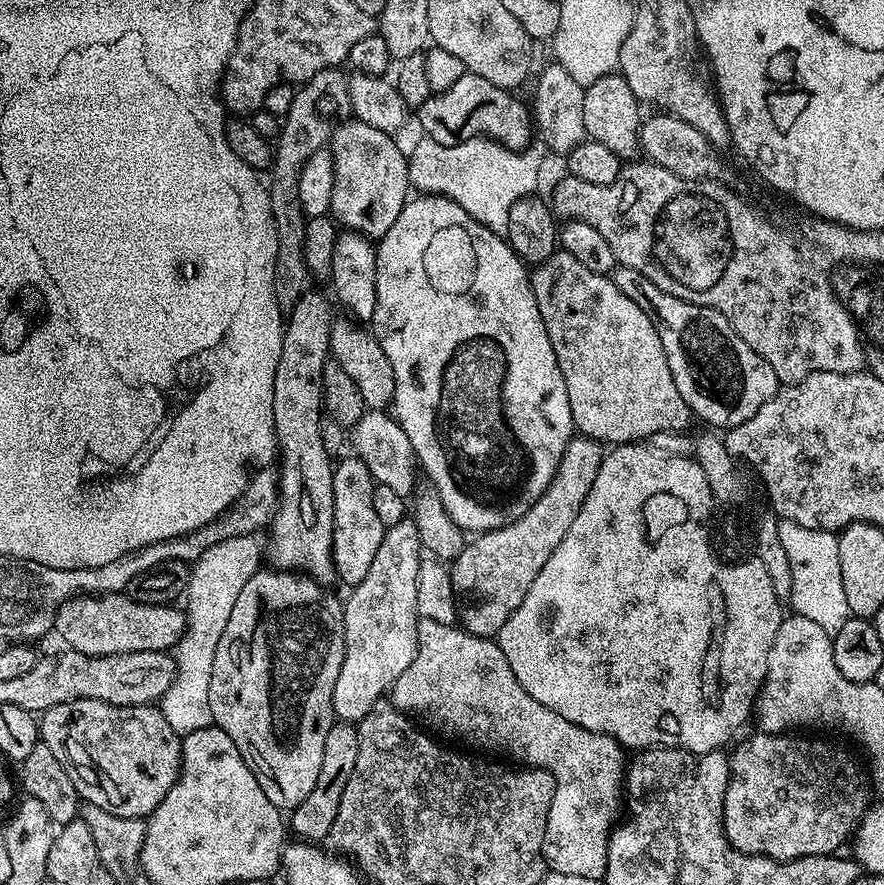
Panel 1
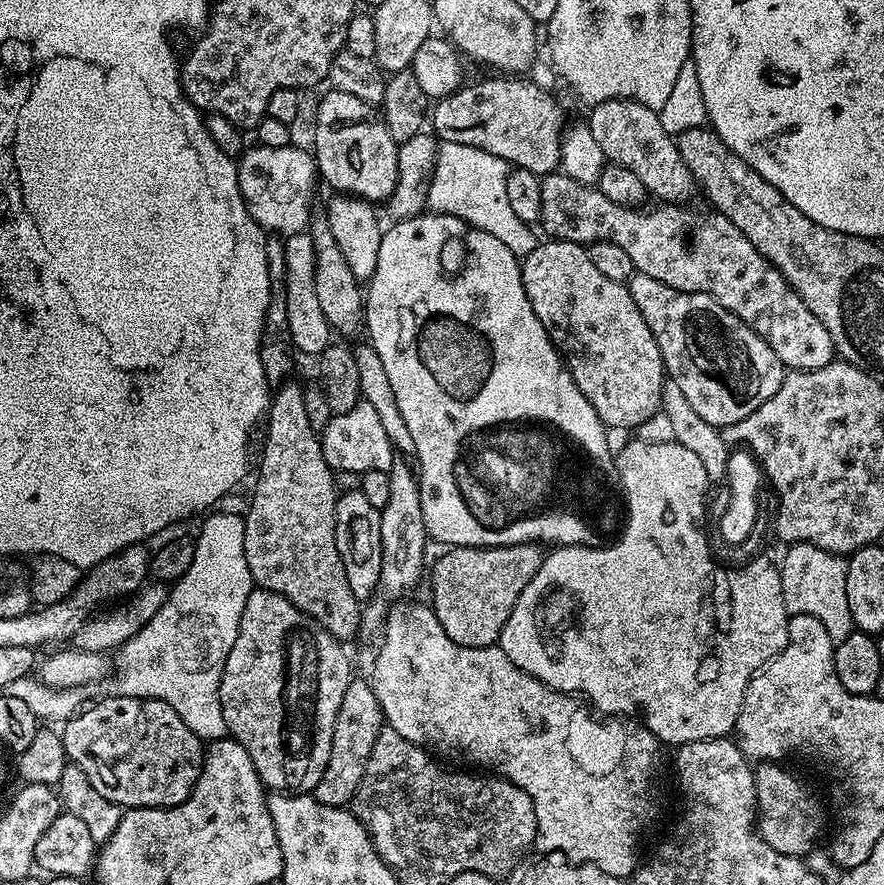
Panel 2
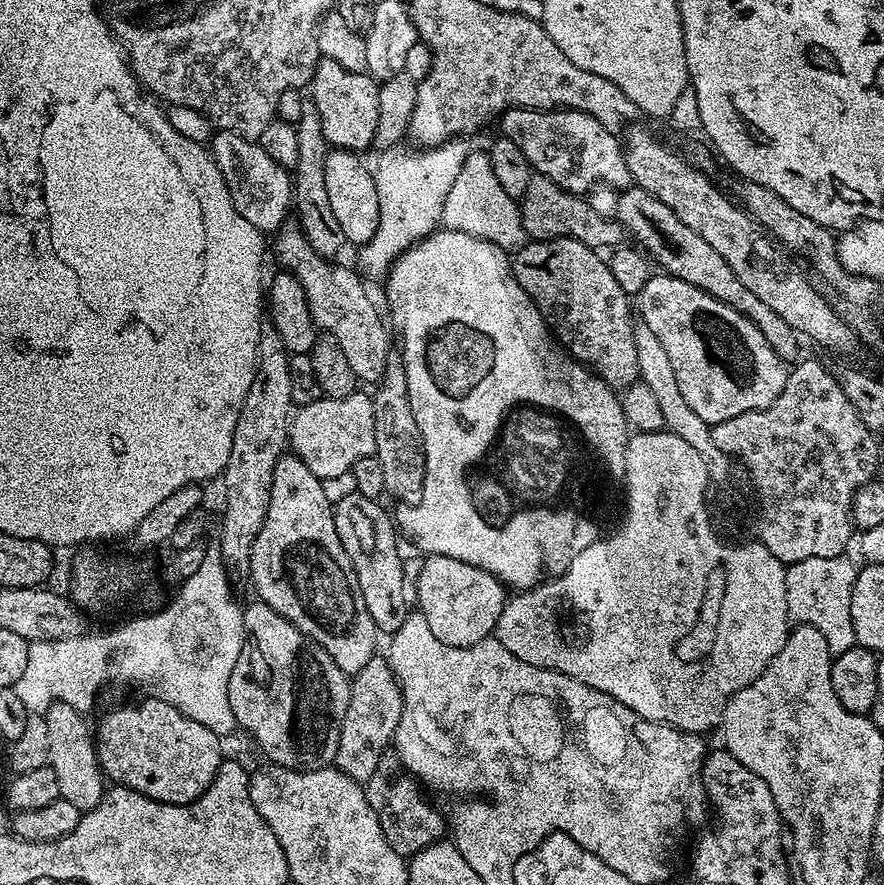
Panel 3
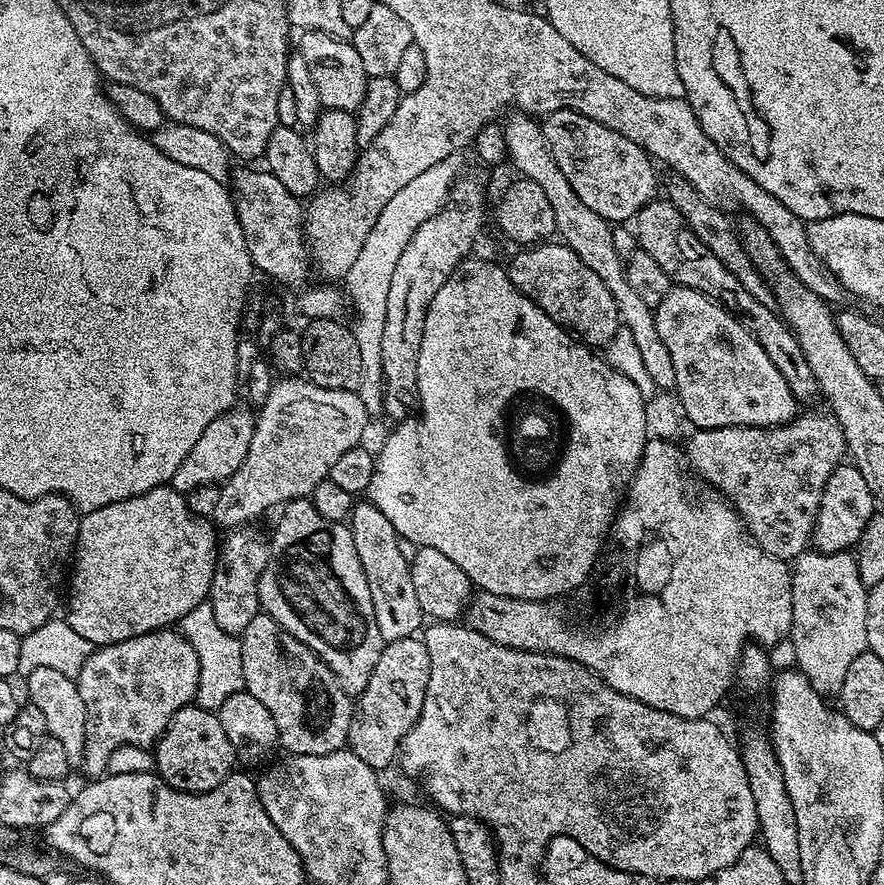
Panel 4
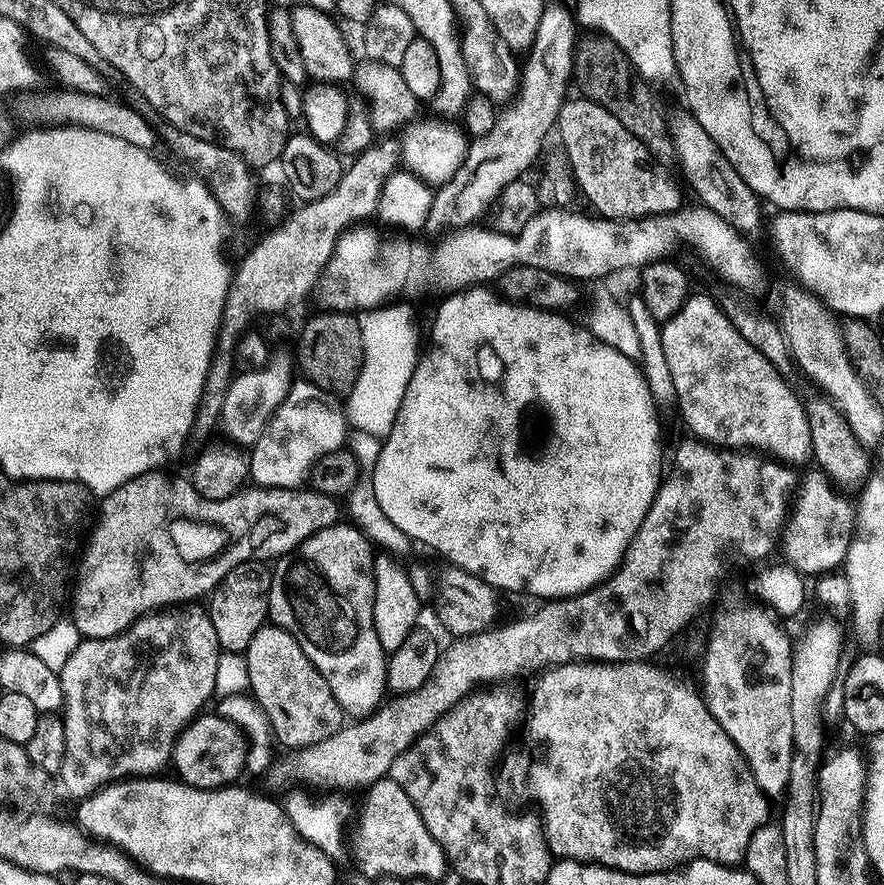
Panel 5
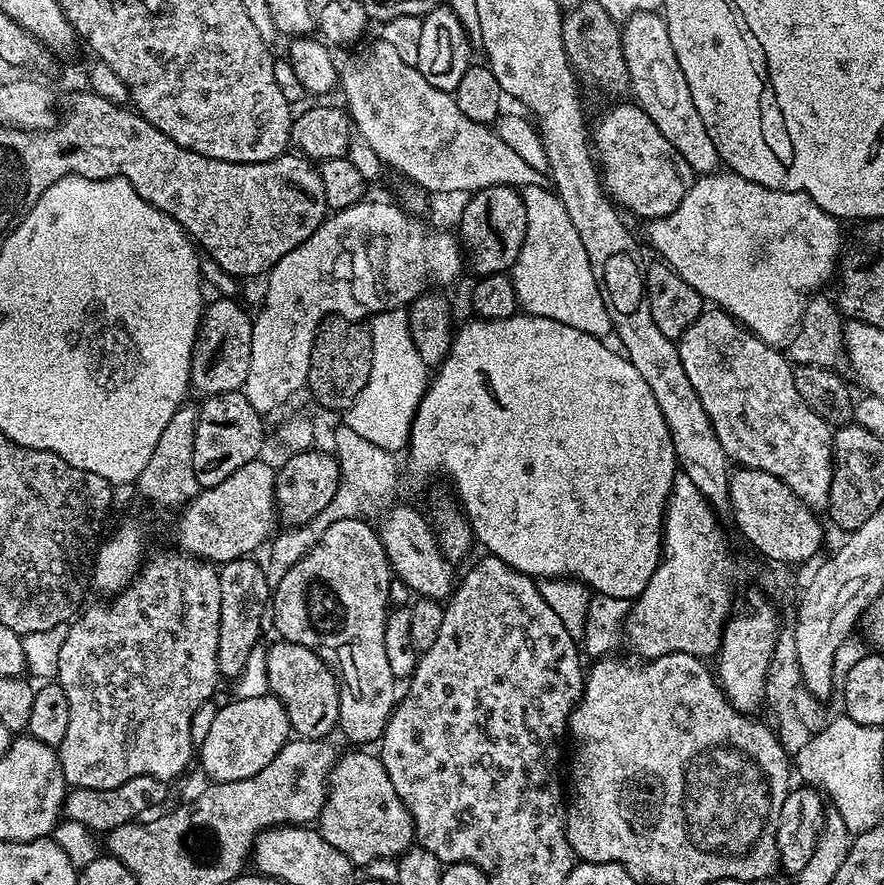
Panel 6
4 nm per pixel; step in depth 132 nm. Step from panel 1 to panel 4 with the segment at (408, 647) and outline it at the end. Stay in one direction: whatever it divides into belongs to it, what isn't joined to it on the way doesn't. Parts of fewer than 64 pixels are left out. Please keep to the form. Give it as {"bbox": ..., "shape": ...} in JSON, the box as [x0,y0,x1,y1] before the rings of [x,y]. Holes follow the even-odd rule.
{"bbox":[382,175,484,422],"shape":[[[461,175],[452,185],[448,201],[434,218],[418,226],[414,238],[398,257],[398,266],[390,278],[386,297],[386,326],[382,332],[382,378],[384,411],[392,422],[403,422],[418,408],[418,349],[422,347],[422,330],[434,294],[442,290],[446,278],[463,260],[469,259],[472,247],[484,228],[484,188],[472,176]]]}

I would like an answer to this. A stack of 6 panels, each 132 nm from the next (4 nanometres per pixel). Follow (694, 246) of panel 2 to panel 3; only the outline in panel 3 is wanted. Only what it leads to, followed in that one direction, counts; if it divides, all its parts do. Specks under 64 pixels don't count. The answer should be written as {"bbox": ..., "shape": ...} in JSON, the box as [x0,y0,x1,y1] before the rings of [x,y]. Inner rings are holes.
{"bbox":[518,174,626,250],"shape":[[[533,174],[530,178],[518,203],[525,237],[532,240],[561,240],[568,236],[591,248],[604,250],[619,245],[623,241],[620,239],[626,236],[624,227],[615,218],[608,219],[599,215],[583,195],[568,192],[550,178],[539,174]]]}

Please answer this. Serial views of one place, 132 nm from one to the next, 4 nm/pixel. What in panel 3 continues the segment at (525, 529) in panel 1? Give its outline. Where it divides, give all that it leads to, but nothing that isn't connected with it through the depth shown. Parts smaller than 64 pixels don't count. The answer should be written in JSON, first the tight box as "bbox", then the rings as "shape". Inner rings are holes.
{"bbox":[414,555,506,648],"shape":[[[425,555],[423,557],[423,564],[421,565],[419,571],[415,573],[414,578],[416,578],[416,596],[414,592],[414,600],[418,603],[418,611],[424,615],[426,618],[426,626],[430,626],[430,634],[434,634],[434,638],[438,638],[438,642],[442,642],[446,646],[458,646],[459,648],[469,648],[474,646],[478,642],[489,639],[495,633],[496,623],[498,618],[502,614],[506,603],[506,586],[498,578],[494,578],[494,574],[490,574],[486,570],[482,570],[478,566],[470,566],[470,562],[458,562],[458,558],[446,558],[445,556],[429,556]]]}

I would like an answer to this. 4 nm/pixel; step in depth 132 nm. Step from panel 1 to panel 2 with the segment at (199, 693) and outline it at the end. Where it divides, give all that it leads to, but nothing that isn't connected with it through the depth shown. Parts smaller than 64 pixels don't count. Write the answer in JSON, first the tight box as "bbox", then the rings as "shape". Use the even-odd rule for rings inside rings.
{"bbox":[114,512,254,704],"shape":[[[232,512],[214,513],[209,513],[204,518],[206,520],[200,534],[194,540],[194,560],[190,569],[173,583],[162,609],[117,651],[116,664],[114,660],[117,695],[142,697],[144,700],[158,700],[168,704],[168,696],[160,696],[160,692],[152,692],[152,688],[176,688],[176,684],[184,684],[184,676],[196,676],[196,672],[212,672],[212,680],[216,680],[216,686],[221,688],[222,670],[233,649],[242,612],[254,585],[246,563],[243,517]]]}

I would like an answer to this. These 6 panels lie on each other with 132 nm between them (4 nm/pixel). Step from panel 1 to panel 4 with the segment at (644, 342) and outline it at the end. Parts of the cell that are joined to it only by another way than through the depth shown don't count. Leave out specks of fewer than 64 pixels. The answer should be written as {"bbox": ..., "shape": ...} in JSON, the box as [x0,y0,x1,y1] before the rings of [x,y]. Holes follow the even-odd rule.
{"bbox":[506,242,622,350],"shape":[[[541,242],[535,246],[525,247],[509,264],[506,264],[506,271],[510,282],[526,298],[530,298],[539,308],[543,310],[558,326],[562,326],[567,332],[572,333],[582,344],[587,344],[593,350],[603,349],[620,331],[622,325],[620,322],[620,311],[616,305],[614,294],[606,290],[606,282],[574,254],[574,250],[563,242]]]}

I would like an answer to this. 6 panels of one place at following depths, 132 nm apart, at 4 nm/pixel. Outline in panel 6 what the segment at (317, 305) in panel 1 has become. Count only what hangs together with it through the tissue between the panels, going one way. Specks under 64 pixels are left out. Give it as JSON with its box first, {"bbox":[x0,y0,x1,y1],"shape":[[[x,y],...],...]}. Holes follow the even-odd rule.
{"bbox":[270,519,398,746],"shape":[[[363,519],[344,520],[334,522],[332,526],[320,538],[315,546],[298,563],[287,571],[286,576],[277,584],[270,596],[270,616],[276,619],[276,628],[280,631],[279,635],[283,639],[288,640],[292,644],[298,646],[306,646],[310,650],[314,650],[320,657],[327,662],[329,666],[334,666],[334,671],[338,677],[340,685],[340,722],[338,725],[339,735],[344,735],[352,746],[368,746],[368,743],[379,741],[384,734],[384,728],[388,724],[388,719],[392,717],[392,710],[396,707],[398,699],[398,688],[396,692],[396,684],[398,678],[394,674],[390,674],[390,661],[386,659],[386,622],[390,611],[390,603],[388,604],[388,587],[394,584],[394,573],[392,566],[388,562],[388,555],[380,541],[379,531],[375,527],[372,528],[371,523],[365,522]]]}

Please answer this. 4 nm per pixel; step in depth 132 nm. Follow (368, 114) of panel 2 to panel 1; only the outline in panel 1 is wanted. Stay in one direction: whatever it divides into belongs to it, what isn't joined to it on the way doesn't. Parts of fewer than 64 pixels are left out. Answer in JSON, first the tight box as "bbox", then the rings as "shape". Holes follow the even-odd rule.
{"bbox":[330,118,410,242],"shape":[[[355,118],[345,119],[335,125],[330,141],[330,151],[334,158],[334,194],[332,195],[331,215],[345,229],[361,232],[373,242],[378,242],[394,226],[398,214],[402,214],[405,204],[410,199],[408,183],[408,157],[405,149],[395,144],[393,137],[382,130],[374,130],[374,126],[366,126],[366,122]]]}

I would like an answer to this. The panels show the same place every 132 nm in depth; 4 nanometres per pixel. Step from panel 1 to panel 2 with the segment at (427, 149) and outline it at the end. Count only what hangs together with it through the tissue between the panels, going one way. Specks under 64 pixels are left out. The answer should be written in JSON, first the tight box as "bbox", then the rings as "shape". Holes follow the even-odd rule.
{"bbox":[427,143,538,257],"shape":[[[441,143],[436,150],[432,181],[428,183],[427,207],[443,216],[458,218],[478,230],[486,230],[486,234],[498,238],[498,242],[502,242],[516,257],[526,257],[538,243],[537,229],[522,222],[510,206],[506,195],[509,171],[507,162],[494,154],[486,154],[486,150],[465,144]]]}

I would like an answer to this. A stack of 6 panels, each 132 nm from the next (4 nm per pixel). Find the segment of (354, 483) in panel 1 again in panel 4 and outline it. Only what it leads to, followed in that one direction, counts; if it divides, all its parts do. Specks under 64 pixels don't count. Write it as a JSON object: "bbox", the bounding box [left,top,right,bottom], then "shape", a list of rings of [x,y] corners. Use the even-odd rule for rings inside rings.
{"bbox":[350,503,422,642],"shape":[[[357,503],[350,517],[350,527],[354,538],[354,550],[358,550],[358,562],[362,562],[362,570],[366,574],[366,582],[370,586],[370,602],[374,602],[374,622],[378,622],[378,630],[385,642],[417,635],[421,631],[422,613],[418,606],[418,597],[414,591],[414,581],[410,579],[410,566],[402,558],[398,550],[400,535],[394,530],[390,518],[382,514],[372,503]]]}

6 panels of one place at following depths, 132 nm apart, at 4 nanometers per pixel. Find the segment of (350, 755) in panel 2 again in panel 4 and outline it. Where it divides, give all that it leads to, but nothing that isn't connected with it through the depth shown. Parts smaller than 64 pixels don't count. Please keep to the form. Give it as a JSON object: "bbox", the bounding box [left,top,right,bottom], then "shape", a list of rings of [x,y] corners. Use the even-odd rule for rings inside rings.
{"bbox":[346,635,430,770],"shape":[[[419,635],[387,641],[378,658],[378,666],[374,670],[372,680],[366,682],[366,690],[362,690],[362,694],[355,697],[346,748],[374,769],[383,770],[391,764],[395,765],[404,736],[415,726],[416,719],[422,714],[422,702],[426,698],[426,686],[429,682],[430,654]]]}

